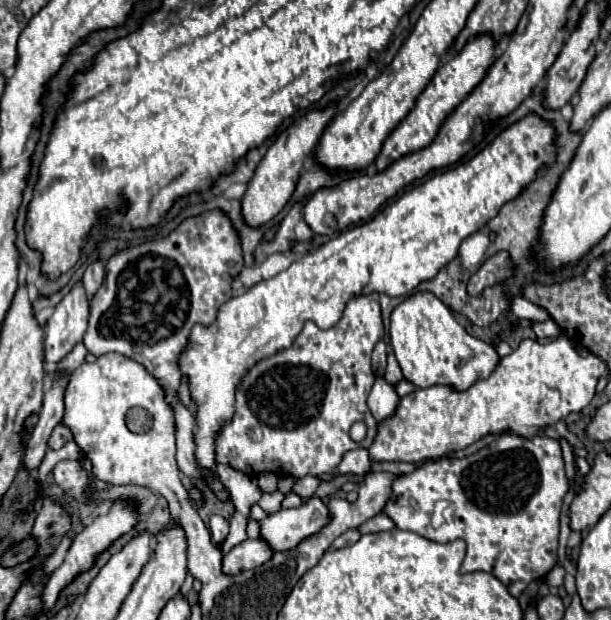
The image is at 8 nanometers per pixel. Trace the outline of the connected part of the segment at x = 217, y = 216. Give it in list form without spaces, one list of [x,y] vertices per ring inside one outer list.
[[[215,208],[185,218],[169,236],[119,250],[107,260],[107,276],[91,300],[89,328],[83,336],[91,354],[119,352],[141,362],[161,382],[167,402],[175,408],[179,470],[193,480],[205,480],[207,488],[223,502],[229,500],[227,488],[211,470],[203,470],[195,462],[195,418],[177,398],[181,382],[179,354],[187,346],[187,334],[191,334],[195,322],[209,326],[215,320],[215,310],[231,298],[233,276],[239,276],[243,266],[241,238],[223,210]]]

